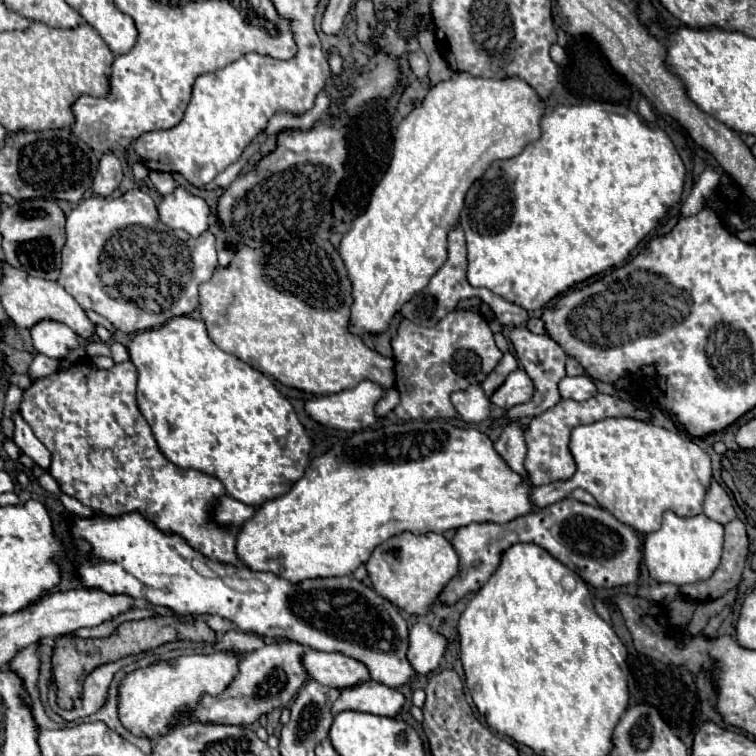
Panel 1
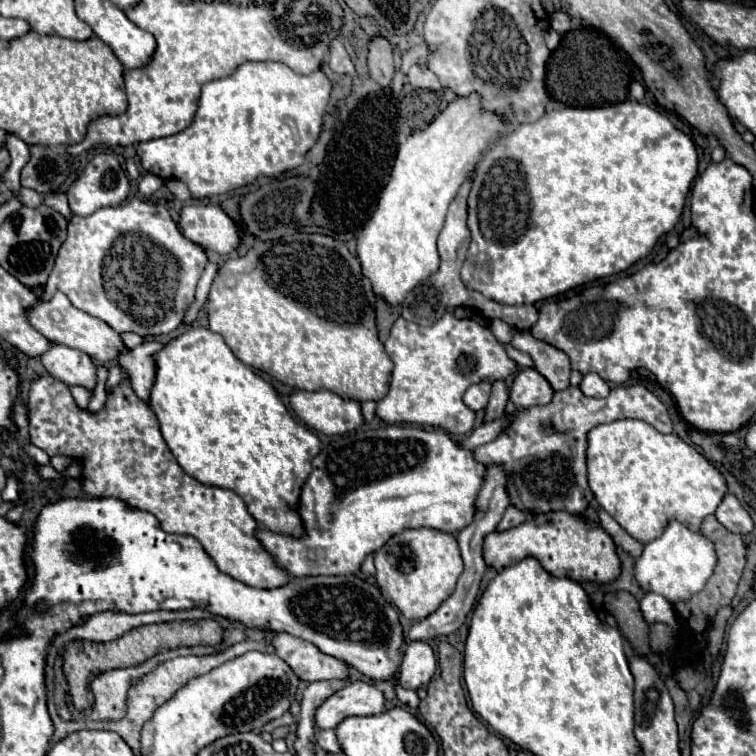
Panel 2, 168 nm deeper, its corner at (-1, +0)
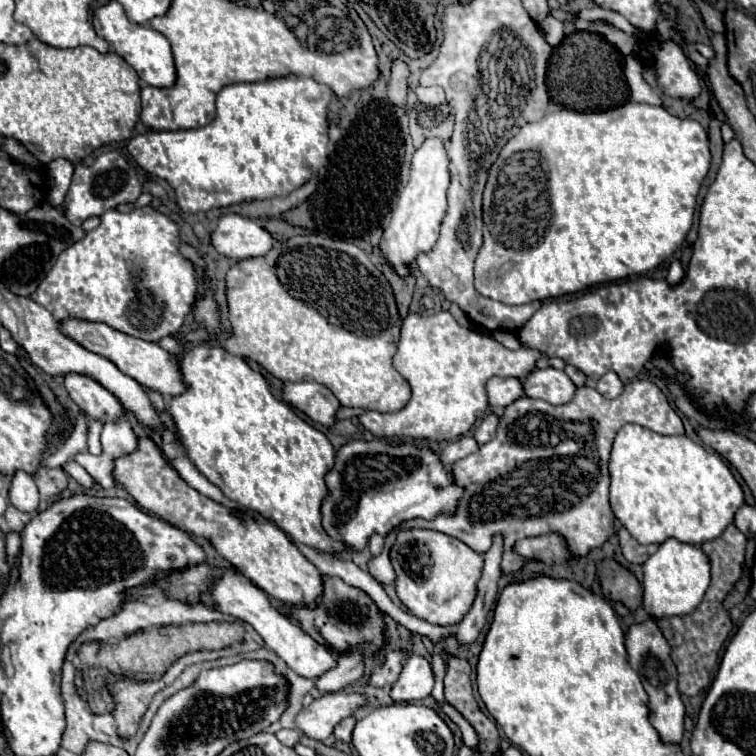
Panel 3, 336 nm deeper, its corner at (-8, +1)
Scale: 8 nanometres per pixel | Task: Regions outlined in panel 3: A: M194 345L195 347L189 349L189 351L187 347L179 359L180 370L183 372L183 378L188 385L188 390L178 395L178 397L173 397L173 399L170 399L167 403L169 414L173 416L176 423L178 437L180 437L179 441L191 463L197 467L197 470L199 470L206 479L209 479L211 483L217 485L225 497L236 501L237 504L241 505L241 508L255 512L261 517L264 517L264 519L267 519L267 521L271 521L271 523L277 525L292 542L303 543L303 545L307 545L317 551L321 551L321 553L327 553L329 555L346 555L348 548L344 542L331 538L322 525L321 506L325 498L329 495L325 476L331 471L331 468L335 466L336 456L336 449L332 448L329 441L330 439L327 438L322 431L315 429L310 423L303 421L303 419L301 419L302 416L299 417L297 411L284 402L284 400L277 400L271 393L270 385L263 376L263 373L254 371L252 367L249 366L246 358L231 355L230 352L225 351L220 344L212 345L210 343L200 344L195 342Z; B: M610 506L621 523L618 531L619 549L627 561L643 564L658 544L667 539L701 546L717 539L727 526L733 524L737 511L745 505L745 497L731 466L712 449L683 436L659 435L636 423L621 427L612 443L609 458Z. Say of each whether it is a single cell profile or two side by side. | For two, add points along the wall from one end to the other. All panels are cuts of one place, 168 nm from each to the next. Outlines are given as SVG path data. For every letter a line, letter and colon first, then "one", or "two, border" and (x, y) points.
A: one
B: two, border (622, 525), (642, 544), (657, 544)

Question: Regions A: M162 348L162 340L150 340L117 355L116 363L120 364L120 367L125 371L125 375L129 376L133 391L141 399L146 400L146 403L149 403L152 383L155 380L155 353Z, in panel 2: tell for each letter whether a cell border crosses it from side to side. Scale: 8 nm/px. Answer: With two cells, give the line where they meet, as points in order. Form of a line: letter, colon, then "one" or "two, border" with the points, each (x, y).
A: one

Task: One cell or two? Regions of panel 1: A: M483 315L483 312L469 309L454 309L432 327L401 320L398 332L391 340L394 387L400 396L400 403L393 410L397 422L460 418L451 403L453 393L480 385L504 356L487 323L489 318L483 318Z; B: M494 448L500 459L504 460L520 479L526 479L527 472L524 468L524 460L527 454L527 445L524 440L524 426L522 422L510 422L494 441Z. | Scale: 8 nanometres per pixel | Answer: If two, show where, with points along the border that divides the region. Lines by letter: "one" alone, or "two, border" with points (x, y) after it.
A: one
B: one

